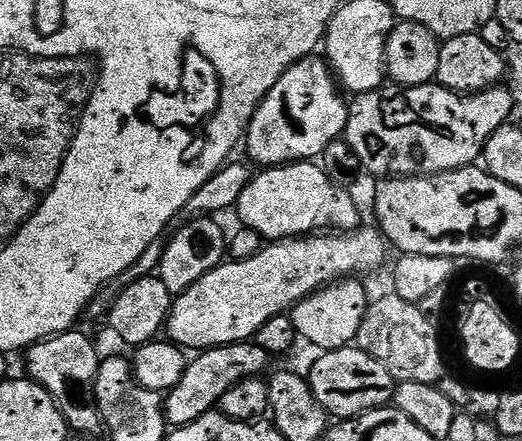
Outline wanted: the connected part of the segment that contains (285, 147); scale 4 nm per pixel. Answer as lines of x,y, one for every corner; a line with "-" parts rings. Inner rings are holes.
312,56
294,62
255,109
245,131
246,157
256,167
274,168
326,155
328,144
342,139
347,129
349,106
346,101
343,103
342,97
341,87
322,57

